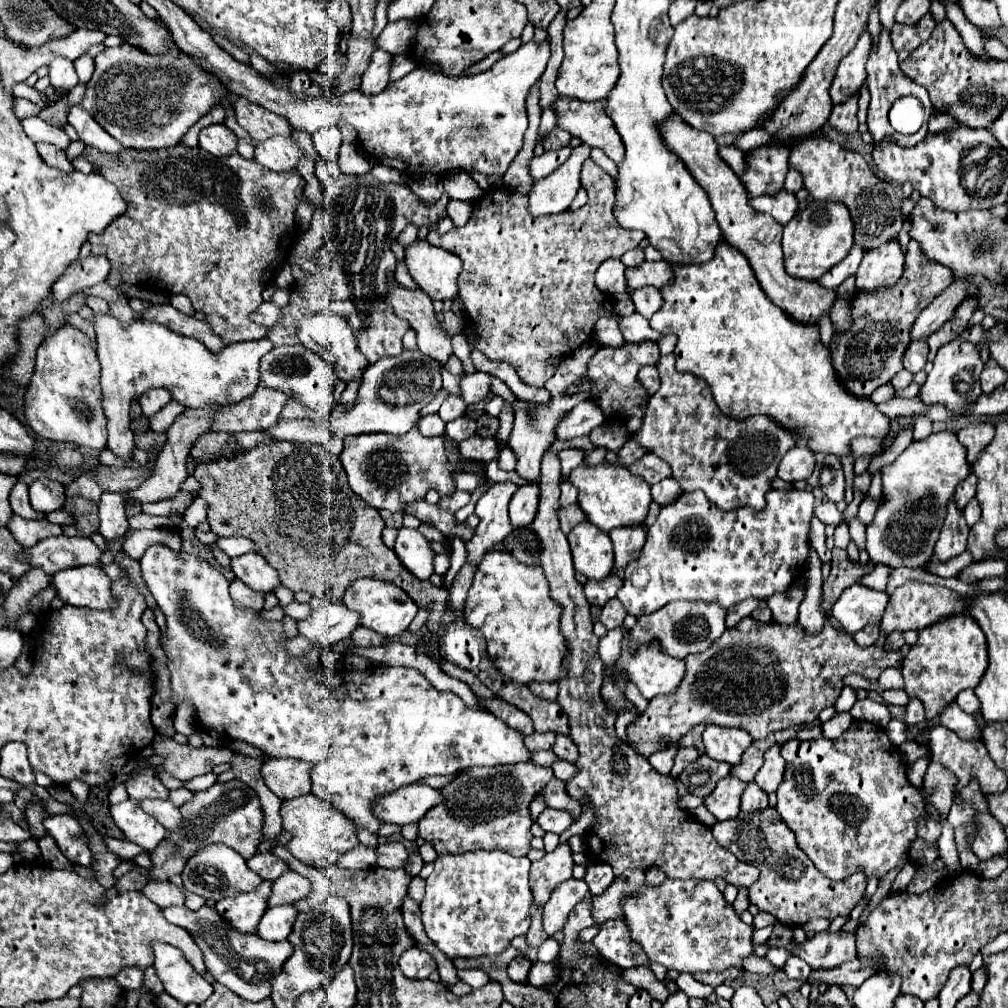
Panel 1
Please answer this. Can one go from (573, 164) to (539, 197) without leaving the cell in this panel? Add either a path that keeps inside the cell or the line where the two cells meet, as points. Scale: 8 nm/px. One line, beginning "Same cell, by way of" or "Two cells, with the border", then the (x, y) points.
Same cell, by way of (569, 179)

